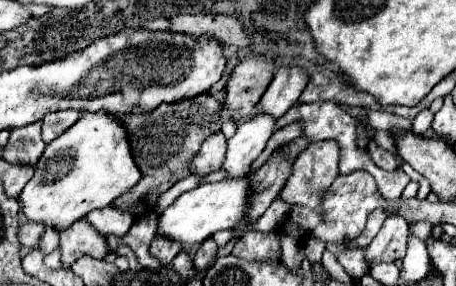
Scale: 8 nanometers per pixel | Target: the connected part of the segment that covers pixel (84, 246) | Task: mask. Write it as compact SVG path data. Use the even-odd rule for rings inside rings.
M78 219L66 231L60 231L60 247L62 247L62 267L68 269L78 255L94 255L102 259L108 255L110 245L106 237L98 235L94 227L90 227L88 219Z

